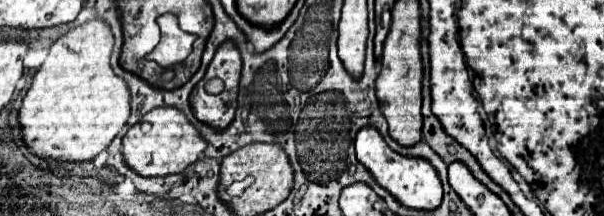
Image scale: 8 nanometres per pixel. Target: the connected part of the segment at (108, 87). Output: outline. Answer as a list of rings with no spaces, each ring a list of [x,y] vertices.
[[[94,18],[58,38],[18,110],[22,140],[30,152],[48,162],[94,160],[116,138],[130,116],[130,92],[110,68],[114,36],[106,22]]]

